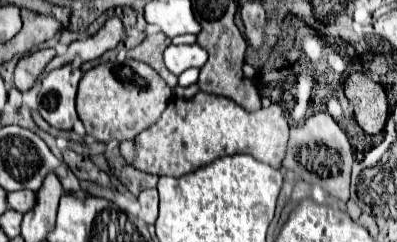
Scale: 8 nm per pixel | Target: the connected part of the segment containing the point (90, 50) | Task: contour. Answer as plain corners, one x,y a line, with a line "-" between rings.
110,17
100,29
98,33
86,37
86,39
78,39
78,41
72,41
70,47
68,47
68,53
62,55
62,57
54,57
46,71
52,71
56,67
60,67
62,63
84,63
84,61
90,61
90,59
98,59
100,55
104,55
106,51
114,49
122,39
126,37
126,29
120,21
120,17

